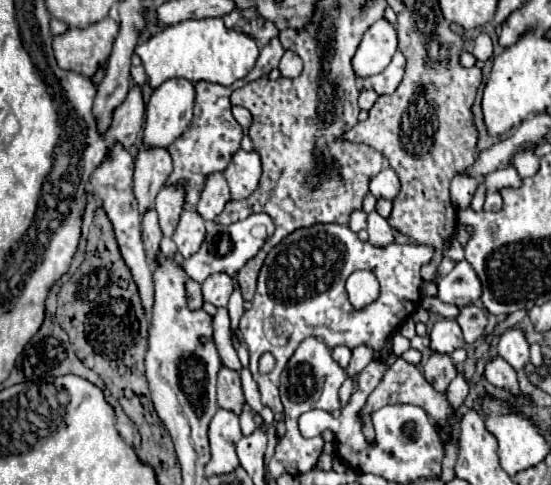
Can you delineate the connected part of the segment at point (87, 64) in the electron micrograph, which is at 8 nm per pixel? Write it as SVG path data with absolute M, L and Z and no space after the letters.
M109 16L87 28L69 28L65 34L53 36L55 60L59 68L89 78L99 64L107 62L115 36L117 22Z

